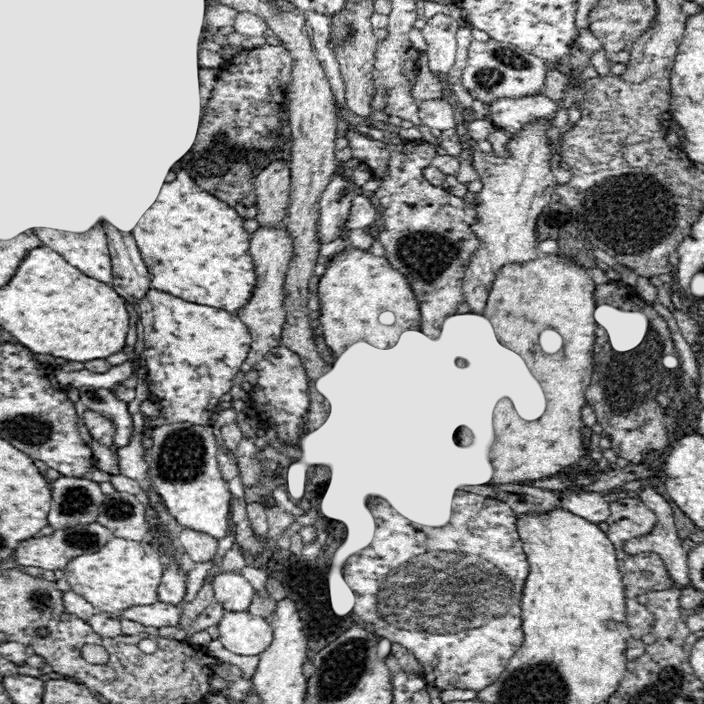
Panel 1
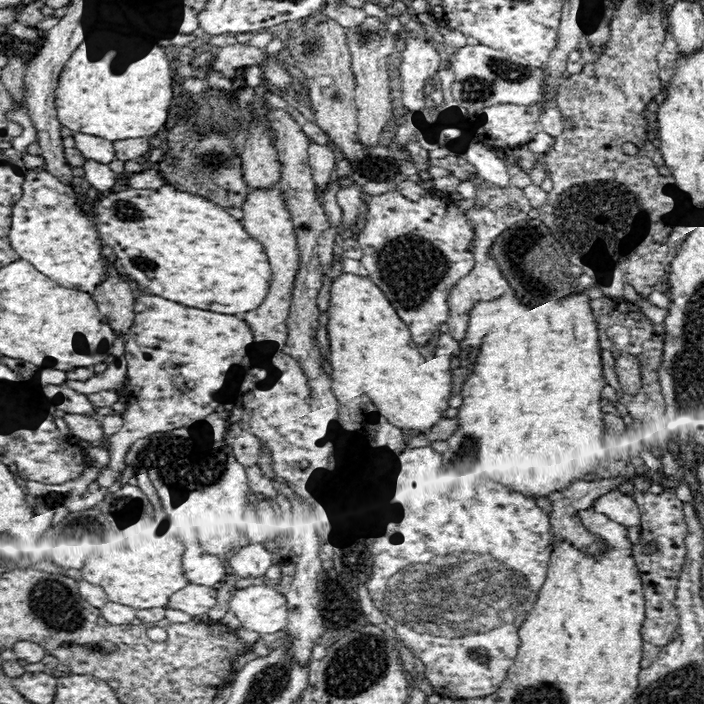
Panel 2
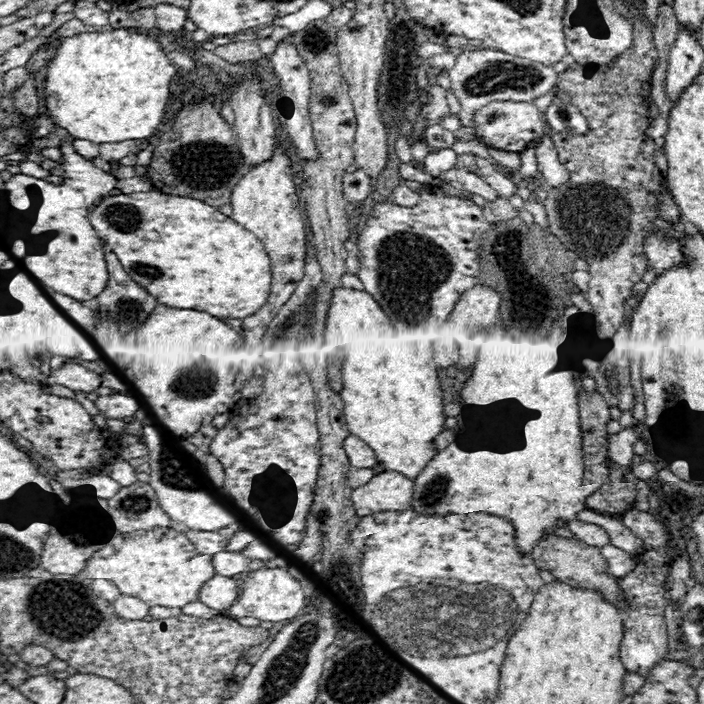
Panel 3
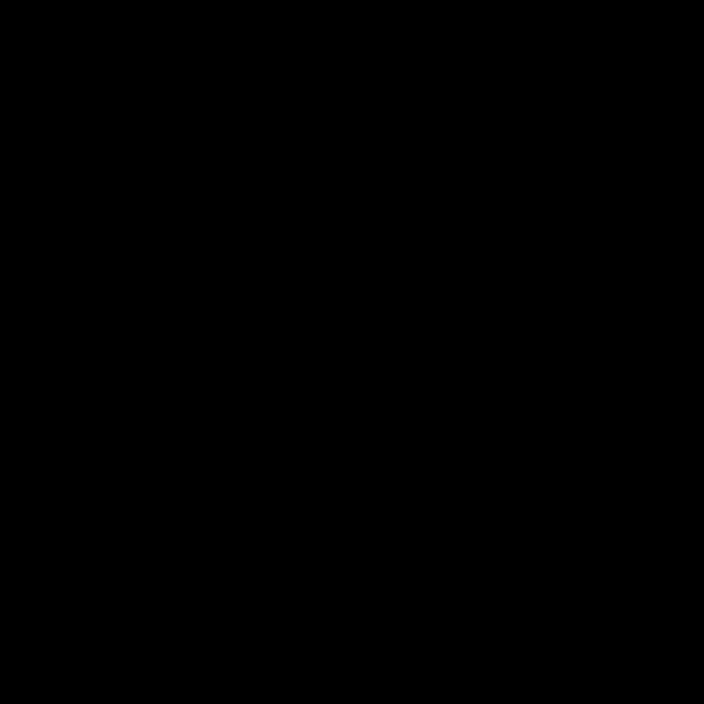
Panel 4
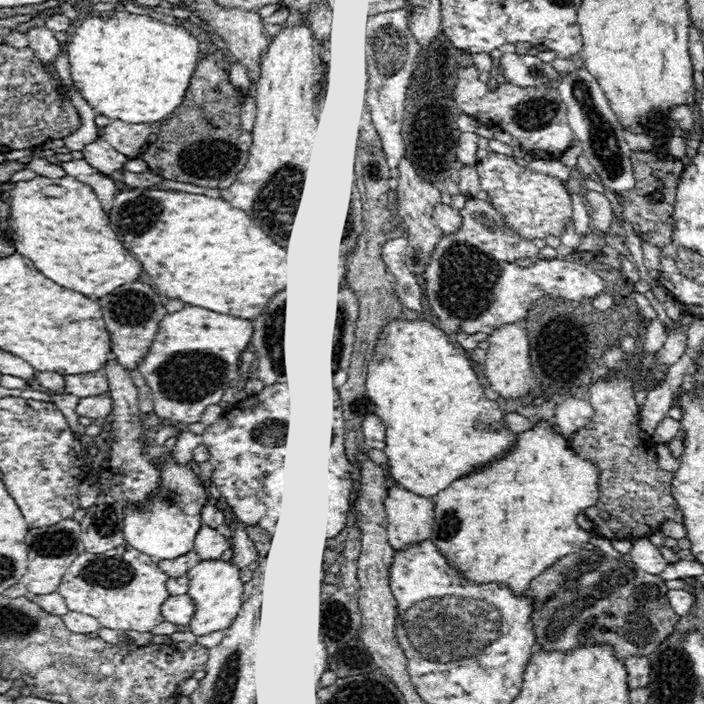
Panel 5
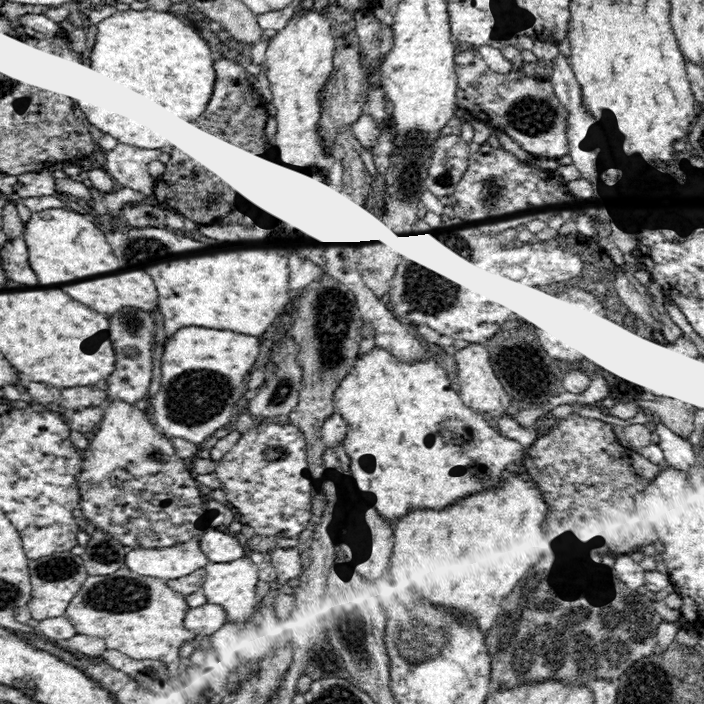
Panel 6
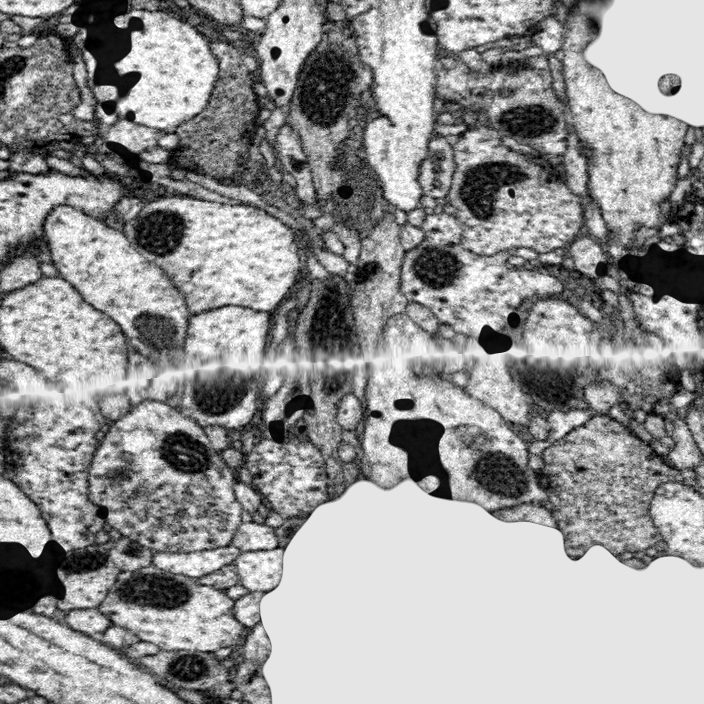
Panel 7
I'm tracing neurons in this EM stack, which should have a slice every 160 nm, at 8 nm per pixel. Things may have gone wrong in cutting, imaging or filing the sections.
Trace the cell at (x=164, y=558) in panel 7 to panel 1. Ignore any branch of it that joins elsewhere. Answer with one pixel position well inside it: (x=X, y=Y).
(x=183, y=469)

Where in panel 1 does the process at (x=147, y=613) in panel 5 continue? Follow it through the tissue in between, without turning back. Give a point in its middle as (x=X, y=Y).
(x=125, y=574)

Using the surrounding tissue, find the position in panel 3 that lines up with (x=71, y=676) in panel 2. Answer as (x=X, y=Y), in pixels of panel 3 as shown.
(x=80, y=672)

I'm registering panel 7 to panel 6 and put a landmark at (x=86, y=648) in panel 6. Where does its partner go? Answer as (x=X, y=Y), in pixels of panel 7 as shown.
(x=118, y=636)

